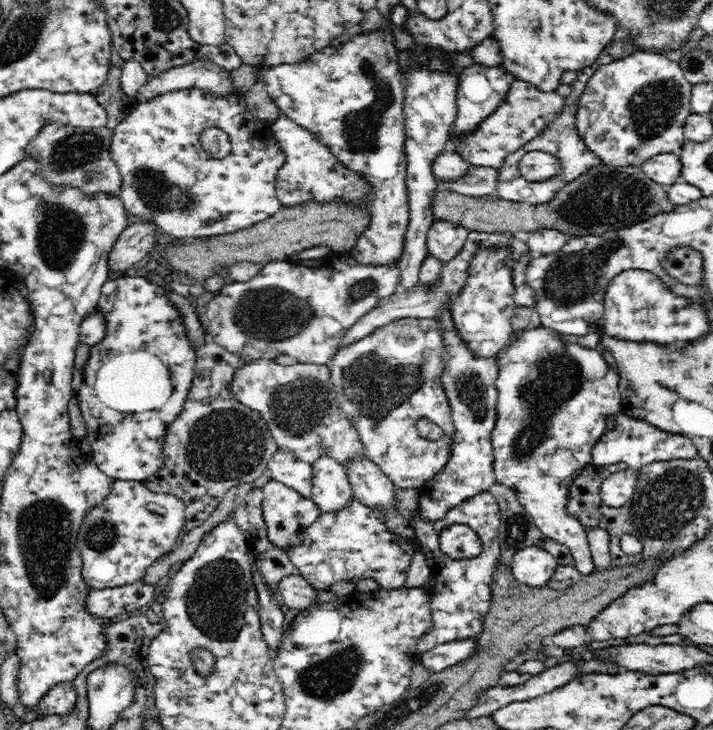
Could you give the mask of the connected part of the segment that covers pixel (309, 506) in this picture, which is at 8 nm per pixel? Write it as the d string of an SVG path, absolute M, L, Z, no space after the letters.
M270 480L263 486L262 512L268 540L288 553L289 544L296 544L300 528L312 524L322 513L310 498L300 496L280 481Z

